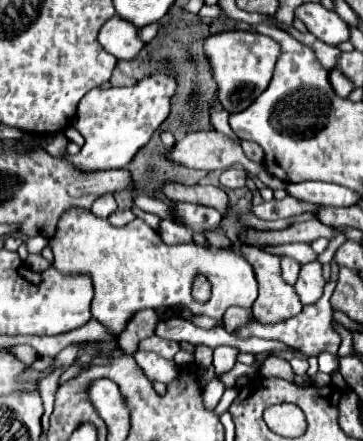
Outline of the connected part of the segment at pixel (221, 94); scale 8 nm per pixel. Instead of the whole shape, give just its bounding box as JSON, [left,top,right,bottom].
[205,32,281,114]

